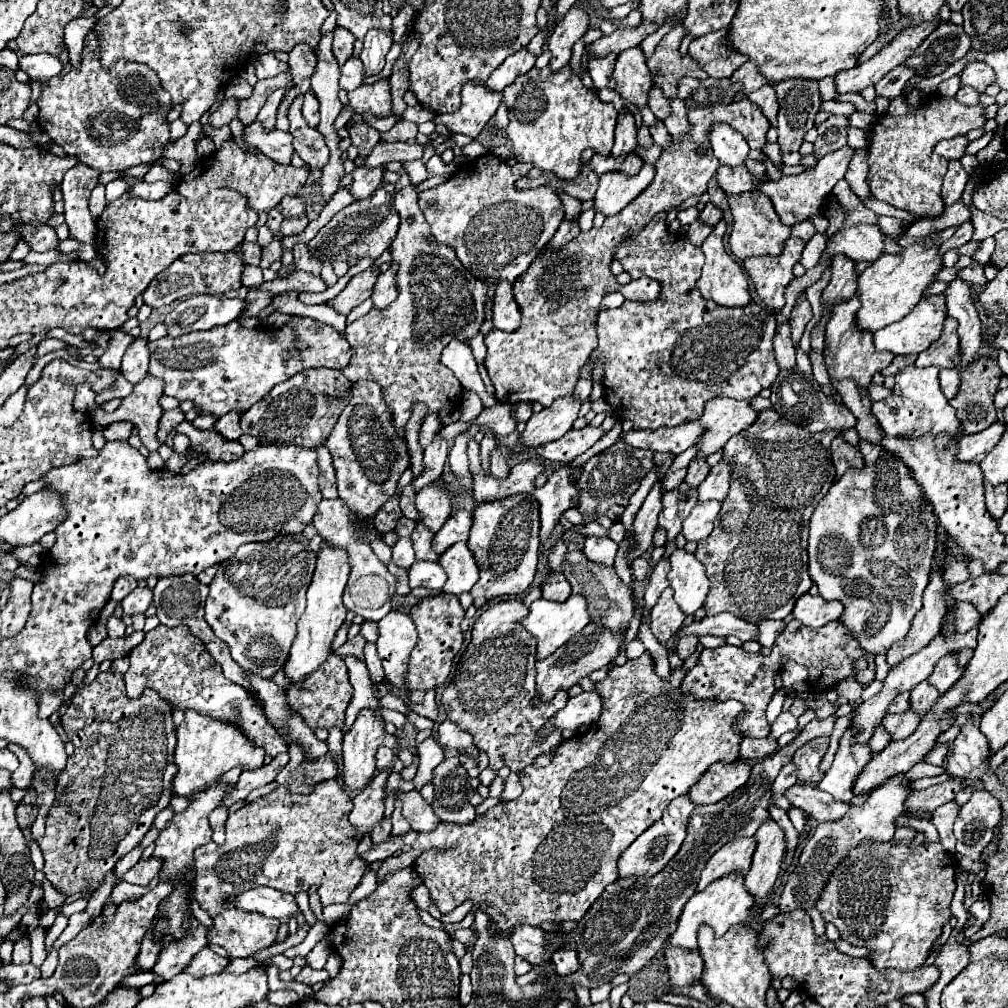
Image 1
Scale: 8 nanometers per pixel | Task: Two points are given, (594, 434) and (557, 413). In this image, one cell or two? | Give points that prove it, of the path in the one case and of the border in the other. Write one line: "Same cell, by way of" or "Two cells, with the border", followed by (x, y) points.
Two cells, with the border (530, 451), (535, 447), (540, 447), (560, 439), (567, 431), (573, 428)

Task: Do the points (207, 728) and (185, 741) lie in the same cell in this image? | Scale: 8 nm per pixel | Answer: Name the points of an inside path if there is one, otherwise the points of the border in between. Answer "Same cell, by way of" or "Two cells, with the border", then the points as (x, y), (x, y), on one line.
Same cell, by way of (208, 730)

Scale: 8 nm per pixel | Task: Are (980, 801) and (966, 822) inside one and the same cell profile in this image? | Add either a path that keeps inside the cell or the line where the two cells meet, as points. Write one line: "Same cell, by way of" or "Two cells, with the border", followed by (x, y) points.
Same cell, by way of (967, 810)

